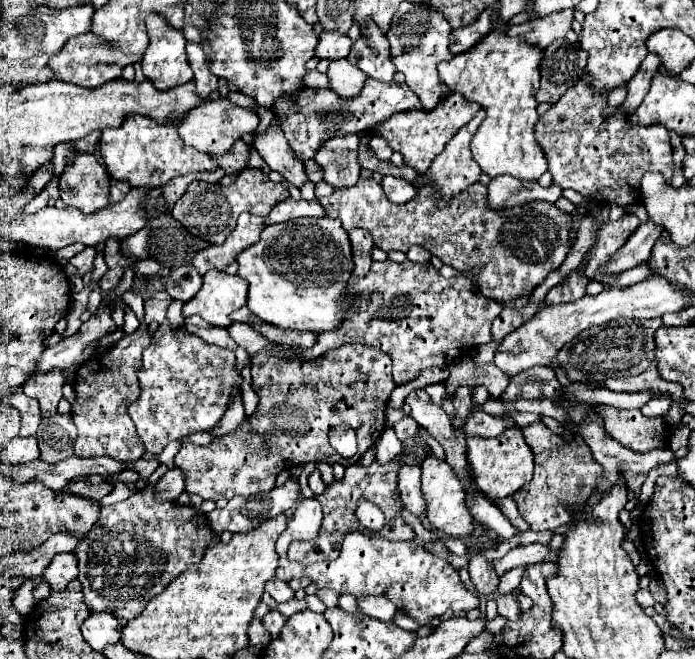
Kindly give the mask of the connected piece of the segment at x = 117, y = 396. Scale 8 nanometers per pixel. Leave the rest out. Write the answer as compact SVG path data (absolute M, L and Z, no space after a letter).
M141 322L141 326L133 334L127 334L111 350L93 354L87 362L77 368L73 386L77 398L71 406L71 416L79 430L73 446L75 456L111 456L119 462L133 462L143 456L145 446L137 438L133 420L127 414L127 406L139 396L137 372L141 368L141 352L149 346L149 340L151 336L147 332L147 324Z

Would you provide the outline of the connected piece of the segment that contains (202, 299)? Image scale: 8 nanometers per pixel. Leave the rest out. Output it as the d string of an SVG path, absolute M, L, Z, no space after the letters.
M221 270L207 272L197 296L185 302L183 316L199 314L211 326L229 326L229 314L247 302L247 288L249 282L241 276L231 276Z

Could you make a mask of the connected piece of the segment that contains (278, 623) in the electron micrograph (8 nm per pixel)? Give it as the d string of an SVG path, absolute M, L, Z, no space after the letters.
M277 610L267 612L267 614L263 616L263 626L265 626L265 630L269 632L271 640L275 640L275 638L279 636L279 632L281 632L283 624L285 624L285 616L281 616Z

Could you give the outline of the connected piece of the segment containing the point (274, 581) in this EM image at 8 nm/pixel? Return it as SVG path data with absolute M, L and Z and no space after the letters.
M271 578L265 584L265 592L269 592L275 602L287 602L287 600L293 598L293 590L289 588L289 584L287 582L281 582L279 578Z

